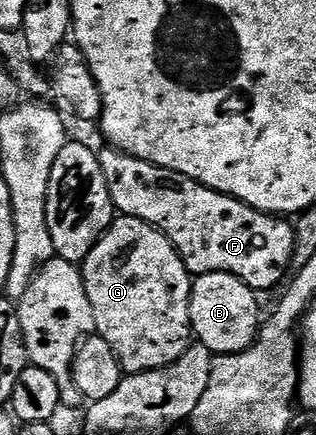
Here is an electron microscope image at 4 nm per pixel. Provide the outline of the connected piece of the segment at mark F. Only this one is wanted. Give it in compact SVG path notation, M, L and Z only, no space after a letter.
M104 147L104 150L99 150L98 156L115 212L125 217L142 219L162 231L162 235L166 235L166 239L170 239L178 251L182 263L193 278L207 273L229 273L245 281L252 289L263 291L274 288L280 280L283 282L289 276L295 247L295 228L291 220L252 209L238 199L214 191L186 175L151 165L120 149Z

